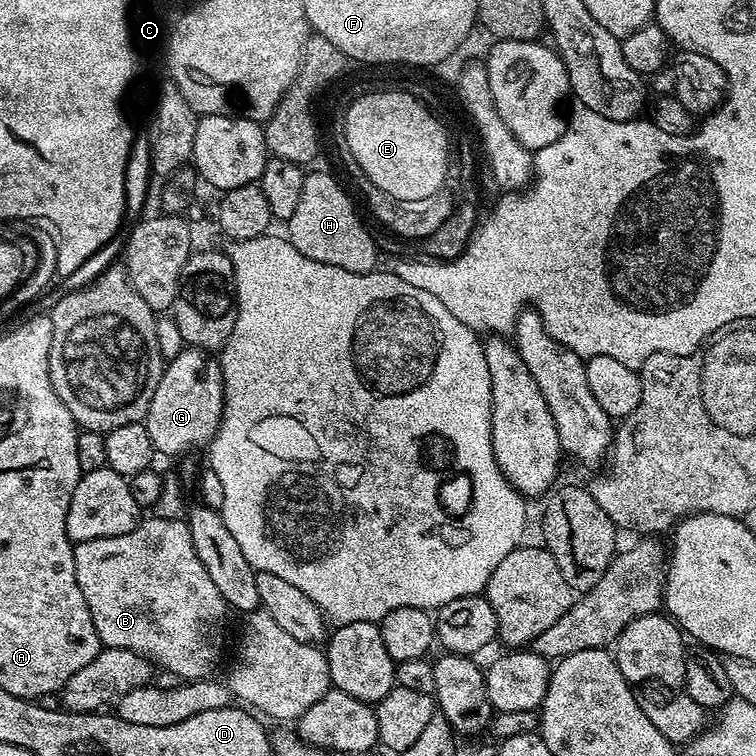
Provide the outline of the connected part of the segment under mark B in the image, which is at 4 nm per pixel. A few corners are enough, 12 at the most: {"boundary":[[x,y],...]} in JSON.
{"boundary":[[183,519],[76,544],[105,648],[184,682],[226,603]]}

